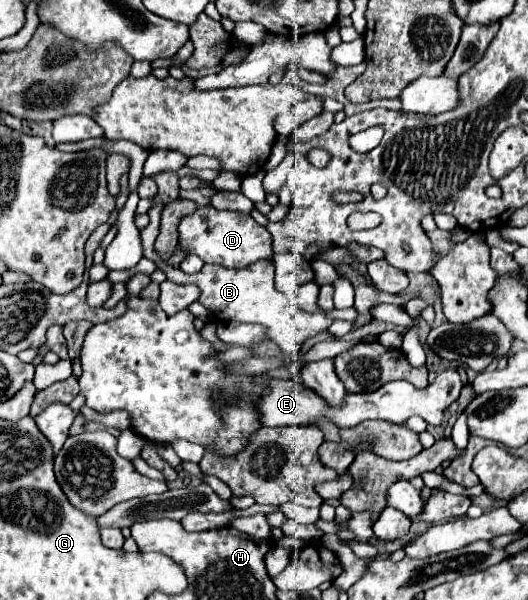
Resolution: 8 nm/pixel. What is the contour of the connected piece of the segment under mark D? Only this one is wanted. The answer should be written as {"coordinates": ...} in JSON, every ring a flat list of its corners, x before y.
{"coordinates":[[211,205,199,207,193,215,185,215,179,221,179,249,195,253,203,263,215,263,225,269,245,267,257,259,267,259,273,255,273,237,261,227,251,215,239,211,219,211]]}

